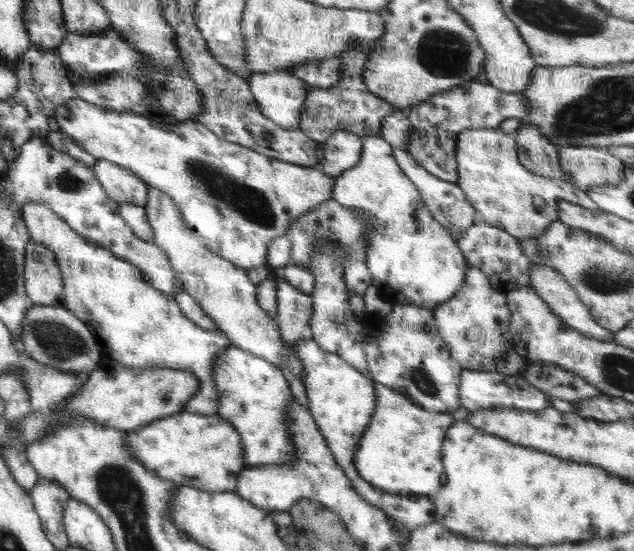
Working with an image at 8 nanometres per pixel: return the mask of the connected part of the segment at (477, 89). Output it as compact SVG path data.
M474 80L430 95L428 99L408 107L404 114L412 123L407 151L424 170L436 178L456 183L456 140L460 132L468 129L498 129L508 118L524 118L528 114L528 97L522 92L501 91L490 83L484 84Z

